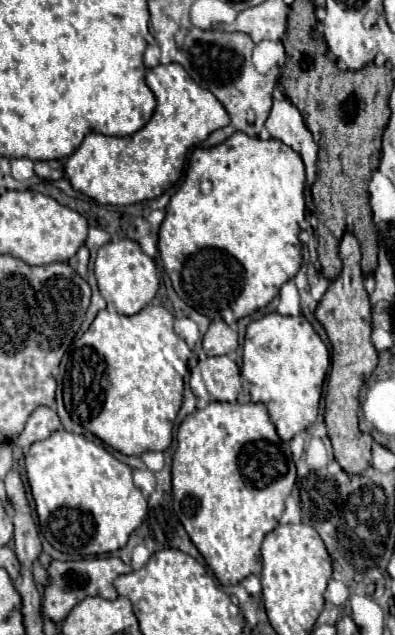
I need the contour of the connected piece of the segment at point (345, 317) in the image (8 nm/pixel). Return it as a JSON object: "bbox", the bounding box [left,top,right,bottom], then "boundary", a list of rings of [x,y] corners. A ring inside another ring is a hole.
{"bbox":[316,233,378,475],"boundary":[[[346,233],[340,241],[340,259],[344,263],[344,269],[340,273],[338,279],[334,279],[328,287],[328,291],[324,293],[322,301],[318,303],[316,309],[316,319],[322,323],[330,343],[332,343],[332,371],[328,377],[328,391],[326,391],[326,407],[324,407],[324,419],[326,419],[326,429],[328,429],[328,437],[332,441],[334,447],[334,459],[340,463],[340,467],[348,473],[348,475],[360,475],[368,465],[370,465],[370,443],[372,439],[368,437],[368,445],[364,443],[366,437],[364,433],[360,433],[358,429],[358,393],[360,387],[371,376],[372,372],[378,365],[378,351],[374,349],[372,341],[370,341],[370,333],[372,333],[372,323],[370,323],[370,301],[368,295],[364,291],[364,277],[360,271],[360,245],[358,239],[352,233]]]}

